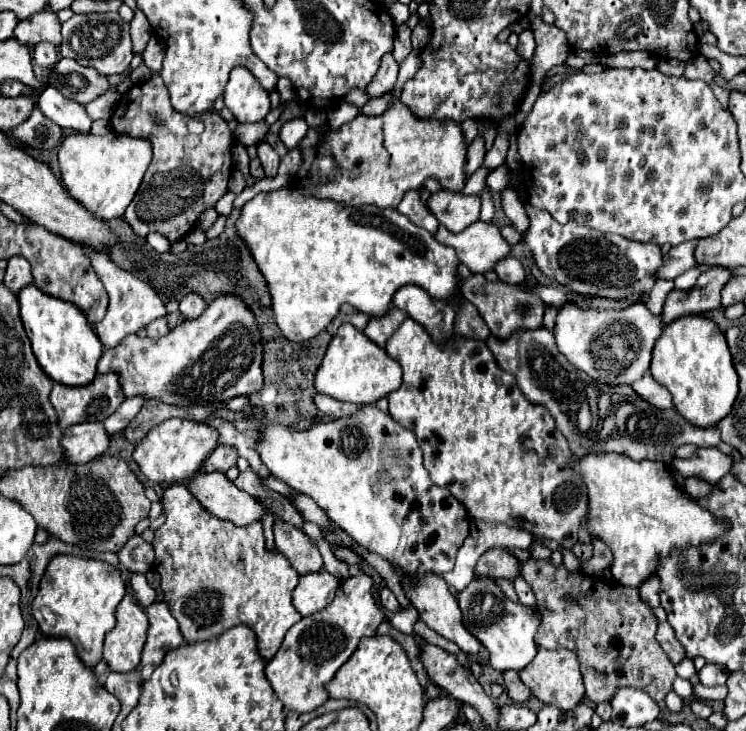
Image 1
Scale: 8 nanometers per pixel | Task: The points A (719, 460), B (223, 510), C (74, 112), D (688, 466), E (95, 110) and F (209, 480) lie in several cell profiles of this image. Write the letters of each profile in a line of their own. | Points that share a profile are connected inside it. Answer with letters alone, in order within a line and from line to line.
A D
B F
C
E

